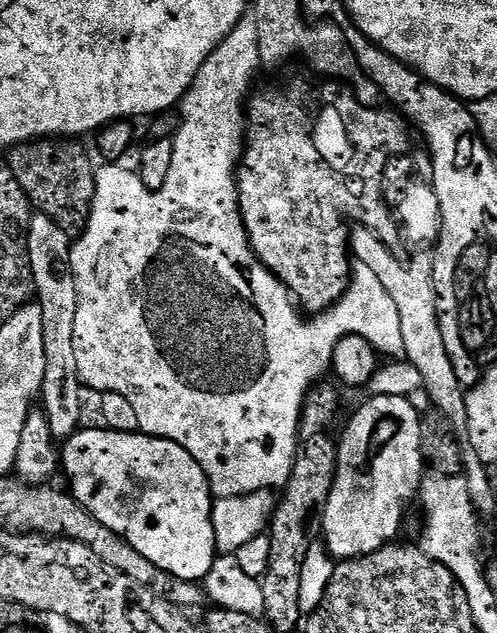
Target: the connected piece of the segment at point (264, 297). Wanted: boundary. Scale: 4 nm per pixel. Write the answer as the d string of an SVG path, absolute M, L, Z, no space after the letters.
M255 20L242 21L237 24L235 30L228 33L226 40L216 45L215 52L209 56L206 64L202 64L192 87L179 103L180 126L176 129L172 144L174 164L170 164L170 176L166 176L164 187L160 190L148 190L135 169L123 170L123 165L120 164L104 164L104 167L99 167L96 170L96 195L92 201L88 225L73 241L70 252L70 264L78 288L78 316L74 316L74 356L78 360L78 376L81 383L87 389L89 386L90 389L96 390L95 392L118 392L126 396L126 400L134 404L140 430L154 438L168 438L171 442L182 444L182 448L186 448L186 452L190 452L190 456L198 460L202 472L206 472L216 498L237 498L276 488L272 486L287 486L298 453L300 415L304 412L304 404L310 391L320 380L316 378L329 373L337 340L357 334L370 340L370 344L381 355L389 354L387 357L392 360L399 359L404 352L398 308L394 308L390 292L382 288L382 280L378 280L378 276L374 276L374 272L370 272L366 264L356 262L347 292L331 308L317 313L316 322L307 322L283 282L256 259L256 254L248 243L248 233L240 215L240 193L236 184L238 163L246 145L246 99L253 89L251 86L256 78L256 70L260 69L258 24Z

